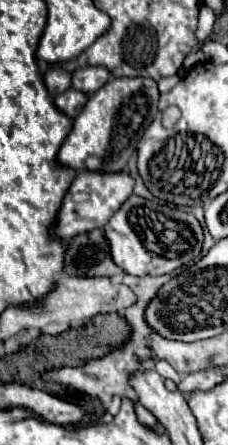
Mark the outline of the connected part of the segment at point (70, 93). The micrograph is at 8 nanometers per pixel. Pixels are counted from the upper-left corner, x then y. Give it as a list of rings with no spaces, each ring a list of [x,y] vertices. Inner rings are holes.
[[[70,88],[70,90],[66,90],[64,94],[58,94],[58,96],[54,98],[54,106],[56,106],[62,114],[66,114],[70,120],[74,120],[74,118],[78,116],[78,112],[82,110],[82,104],[86,104],[86,98],[88,98],[86,94]]]

